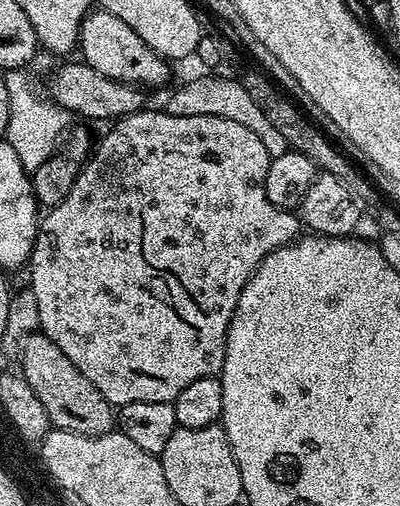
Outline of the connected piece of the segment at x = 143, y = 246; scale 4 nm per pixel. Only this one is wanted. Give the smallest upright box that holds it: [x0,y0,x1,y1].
[28,107,300,407]

